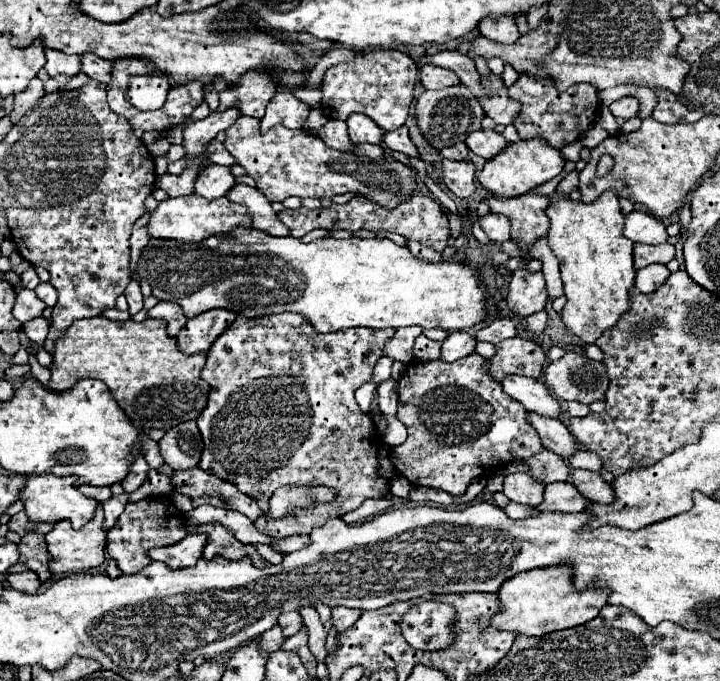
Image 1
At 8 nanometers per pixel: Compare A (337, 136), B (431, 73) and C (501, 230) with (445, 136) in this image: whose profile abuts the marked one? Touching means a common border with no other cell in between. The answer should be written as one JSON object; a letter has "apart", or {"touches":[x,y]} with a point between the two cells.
{"A":"apart","B":{"touches":[442,88]},"C":"apart"}

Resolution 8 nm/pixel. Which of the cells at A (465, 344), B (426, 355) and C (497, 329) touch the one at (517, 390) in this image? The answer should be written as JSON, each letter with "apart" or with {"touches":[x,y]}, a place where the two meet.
{"A":"apart","B":"apart","C":"apart"}

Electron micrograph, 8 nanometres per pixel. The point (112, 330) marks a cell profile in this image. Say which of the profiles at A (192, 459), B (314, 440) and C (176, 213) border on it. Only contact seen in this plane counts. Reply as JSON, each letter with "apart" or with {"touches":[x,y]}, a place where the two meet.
{"A":{"touches":[180,423]},"B":{"touches":[207,383]},"C":"apart"}

